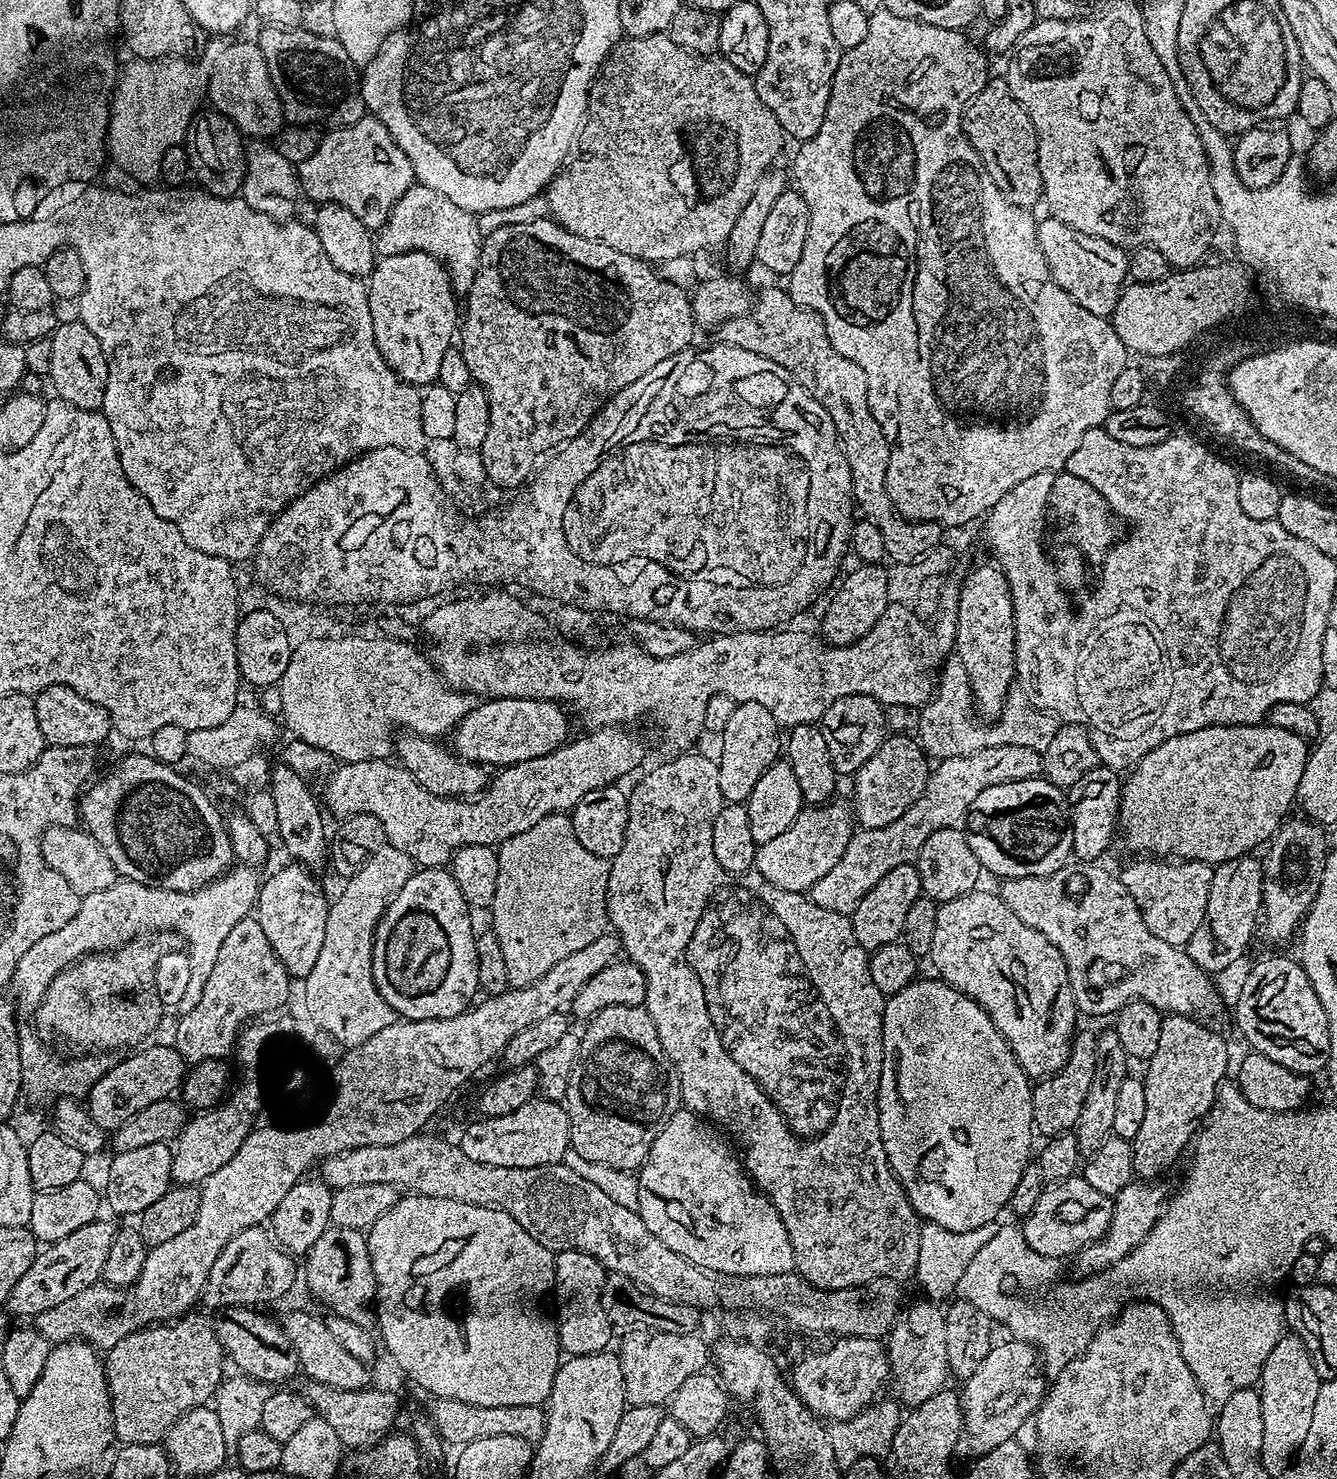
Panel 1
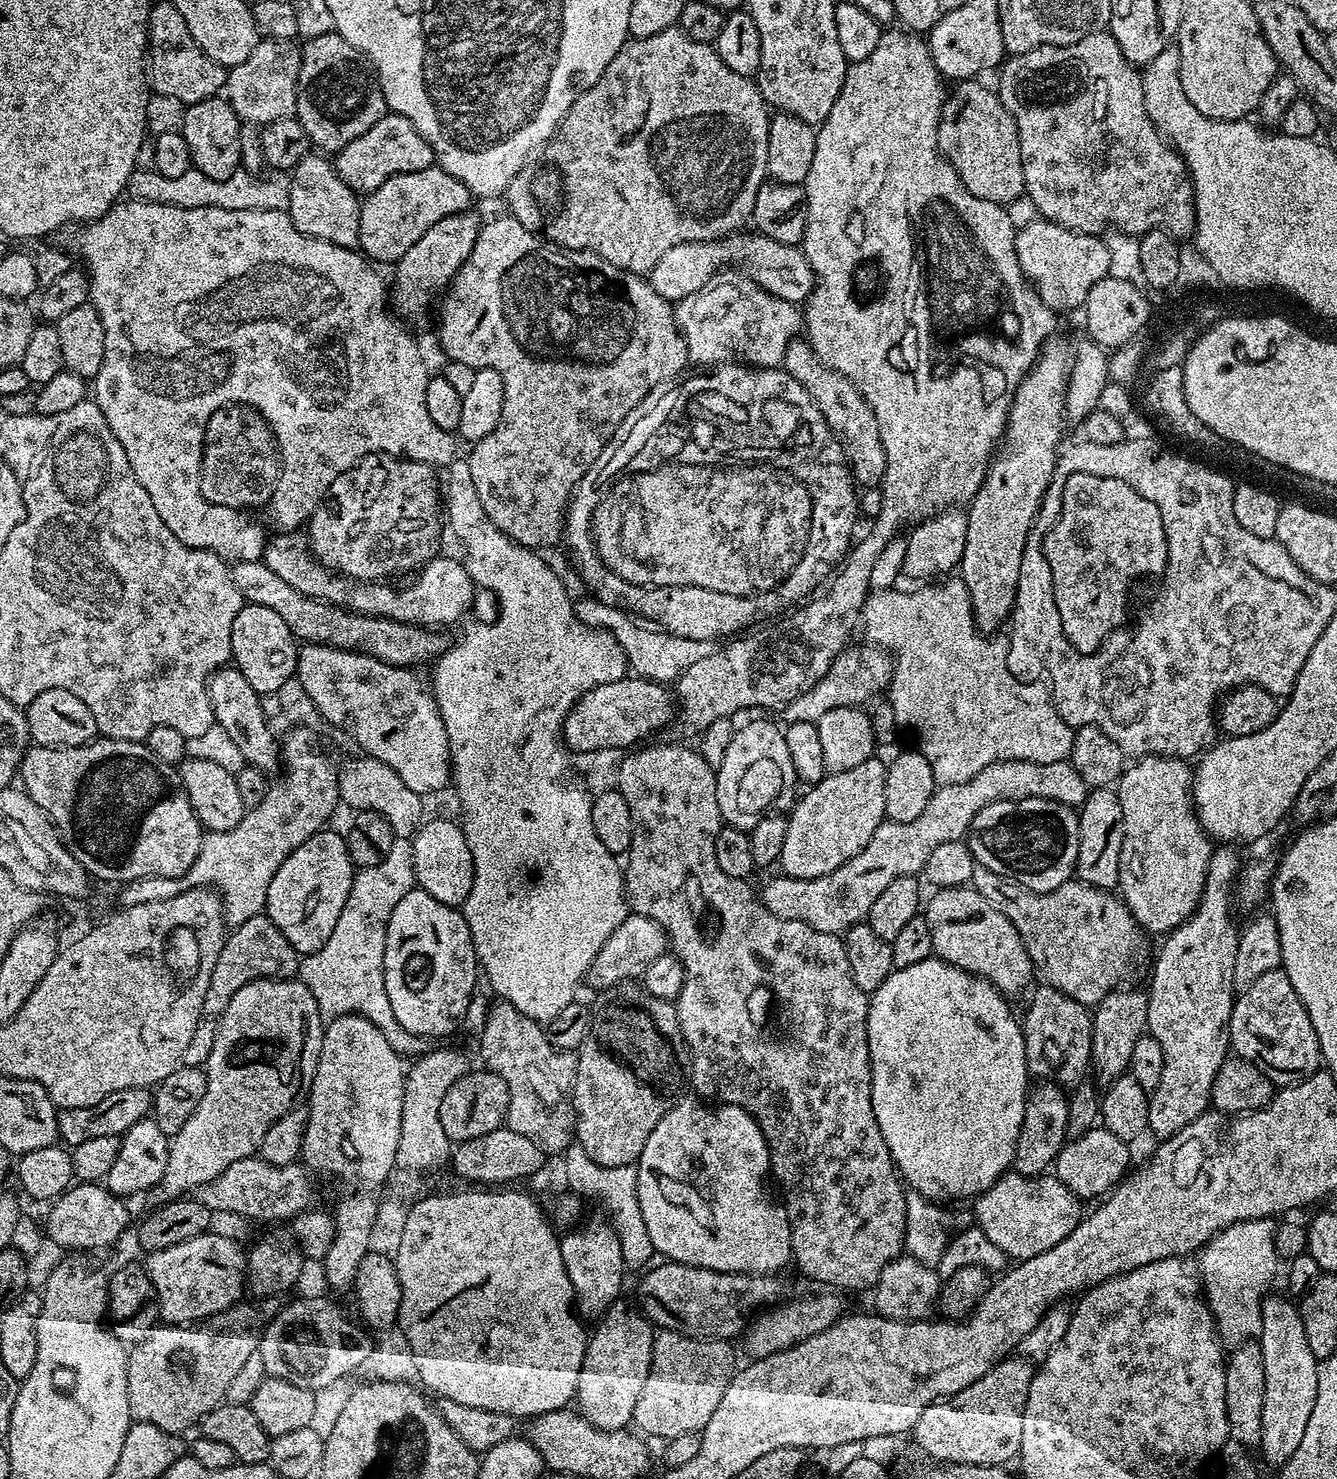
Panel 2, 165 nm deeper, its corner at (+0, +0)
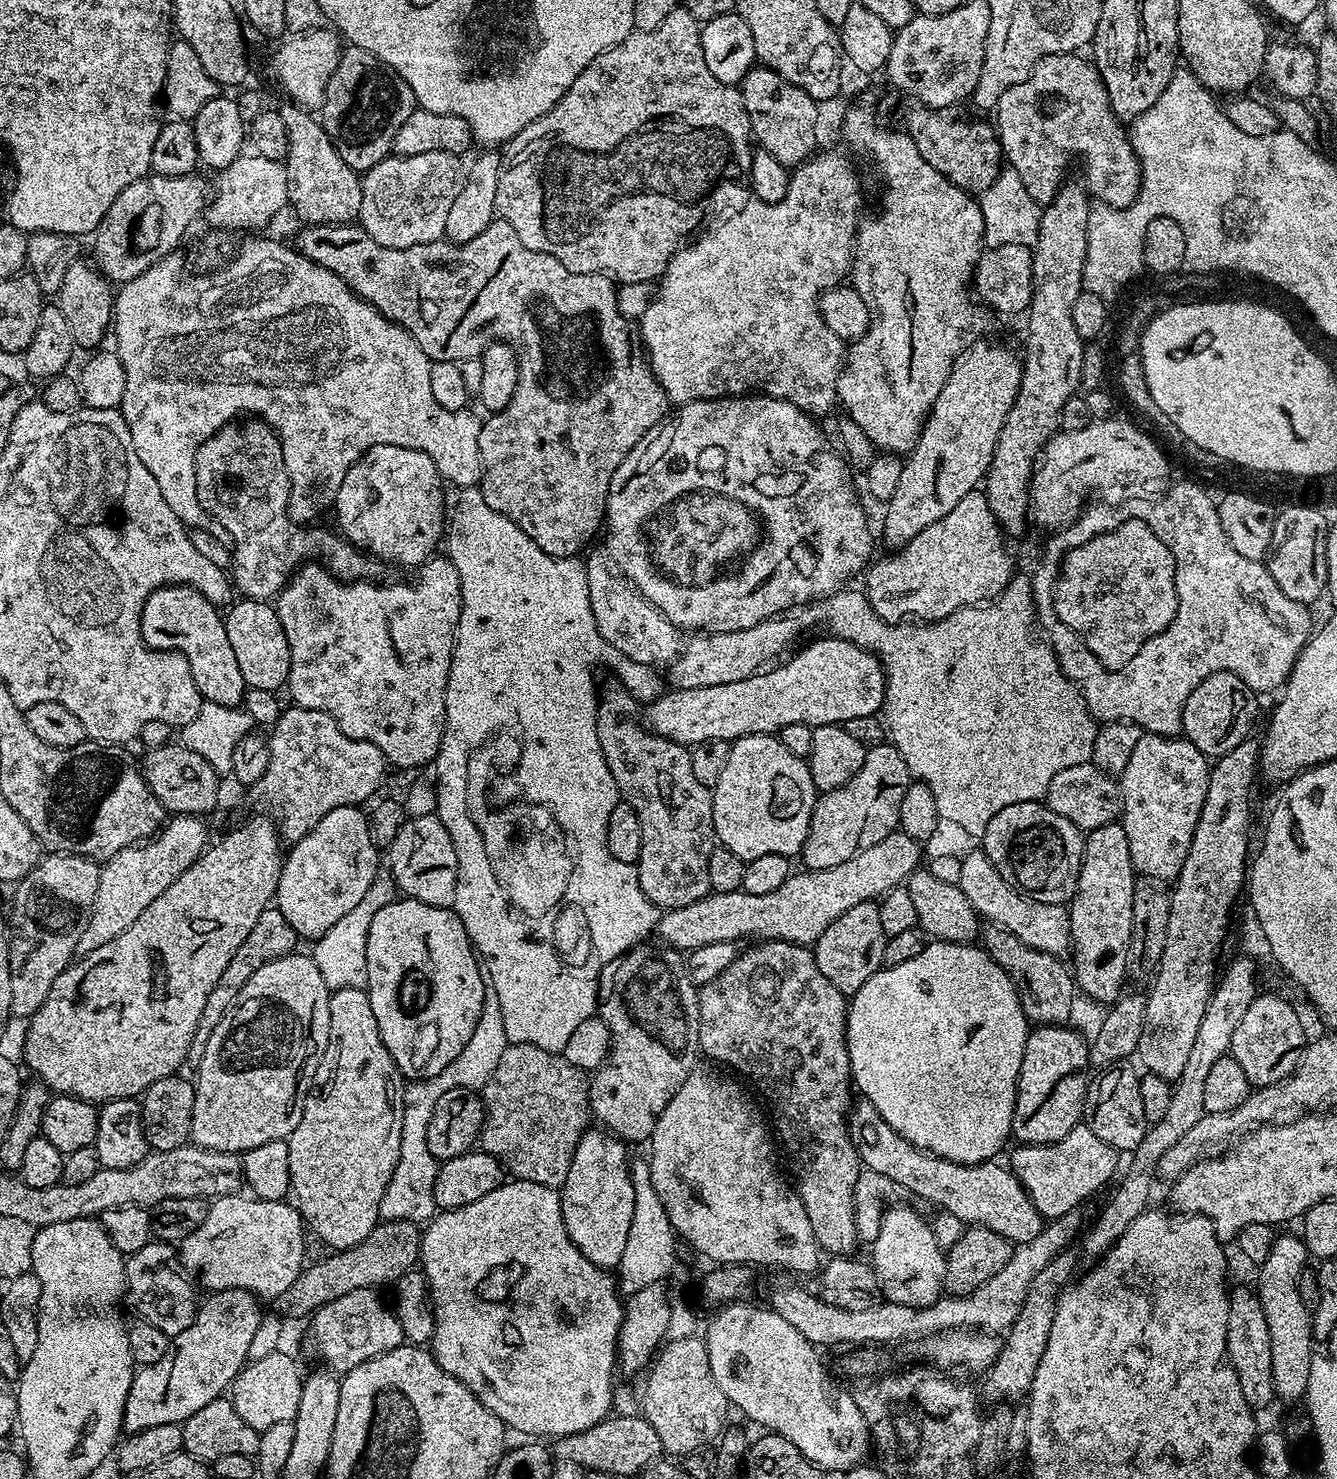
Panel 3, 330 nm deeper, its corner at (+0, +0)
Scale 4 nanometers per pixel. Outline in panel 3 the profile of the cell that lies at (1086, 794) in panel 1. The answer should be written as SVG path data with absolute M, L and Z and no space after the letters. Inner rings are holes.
M1123 823L1098 826L1084 836L1084 857L1080 863L1078 886L1067 905L1072 935L1070 964L1074 969L1077 989L1103 1006L1120 999L1125 991L1124 979L1130 976L1128 951L1137 879L1138 873L1132 865L1130 842L1126 840Z

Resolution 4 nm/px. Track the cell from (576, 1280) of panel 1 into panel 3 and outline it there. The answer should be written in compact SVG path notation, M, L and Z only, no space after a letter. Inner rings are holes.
M607 1130L592 1131L585 1131L578 1142L566 1182L559 1189L562 1218L574 1246L578 1246L594 1266L616 1270L626 1251L630 1221L634 1218L634 1182L628 1169L630 1155L620 1137Z

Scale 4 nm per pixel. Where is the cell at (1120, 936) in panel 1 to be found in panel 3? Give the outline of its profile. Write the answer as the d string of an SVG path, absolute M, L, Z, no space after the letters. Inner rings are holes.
M983 850L963 853L960 861L962 862L962 878L959 886L962 894L966 894L972 909L985 921L1010 930L1010 934L1022 938L1026 946L1034 946L1036 950L1042 950L1051 956L1063 957L1071 949L1072 935L1068 909L1065 905L1038 902L1032 896L1025 896L1019 888L1015 888L1010 881L1002 878L1002 874L998 874L994 862L990 862L990 858Z

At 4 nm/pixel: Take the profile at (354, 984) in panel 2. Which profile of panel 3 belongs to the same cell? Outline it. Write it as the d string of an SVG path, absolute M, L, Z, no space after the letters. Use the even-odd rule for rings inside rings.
M380 875L366 890L365 897L350 910L345 917L340 918L317 940L313 945L312 957L318 970L321 971L322 980L326 982L331 991L344 988L364 988L368 982L366 974L366 939L378 910L388 905L396 898L396 887L391 877Z

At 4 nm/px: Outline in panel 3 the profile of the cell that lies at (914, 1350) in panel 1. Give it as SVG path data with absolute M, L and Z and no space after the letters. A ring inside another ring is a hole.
M892 1206L885 1211L881 1230L870 1244L870 1263L880 1280L884 1300L898 1302L902 1306L925 1308L939 1300L944 1292L946 1252L938 1246L938 1242L934 1242L931 1223L908 1207Z

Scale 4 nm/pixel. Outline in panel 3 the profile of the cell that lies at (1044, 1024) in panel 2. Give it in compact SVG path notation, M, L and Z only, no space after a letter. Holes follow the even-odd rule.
M988 922L983 925L982 940L983 936L982 947L984 951L990 954L990 958L994 958L994 962L998 962L998 966L1002 966L1002 970L1006 970L1010 982L1014 982L1016 993L1018 994L1018 1002L1022 1002L1022 1010L1028 1021L1036 1026L1041 1024L1067 1025L1071 1021L1068 1019L1072 1016L1072 995L1077 995L1078 992L1076 981L1069 965L1059 956L1051 956L1042 950L1036 950L1034 946L1026 946L1026 942L1022 942L1022 938L1016 937L1015 934L1010 934L1010 930L999 928L994 923Z

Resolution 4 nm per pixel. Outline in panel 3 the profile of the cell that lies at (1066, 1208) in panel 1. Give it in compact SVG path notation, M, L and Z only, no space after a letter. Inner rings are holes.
M863 1098L853 1103L848 1114L848 1133L860 1155L863 1167L886 1174L899 1185L911 1192L913 1197L922 1200L933 1200L937 1209L954 1214L966 1226L975 1226L994 1230L994 1234L1002 1234L1002 1238L1011 1240L1013 1245L1030 1242L1030 1238L1038 1238L1045 1226L1045 1217L1030 1202L1022 1182L1012 1172L1011 1167L1000 1165L1000 1162L987 1164L959 1164L943 1160L932 1152L923 1152L918 1146L906 1142L874 1110L874 1106Z

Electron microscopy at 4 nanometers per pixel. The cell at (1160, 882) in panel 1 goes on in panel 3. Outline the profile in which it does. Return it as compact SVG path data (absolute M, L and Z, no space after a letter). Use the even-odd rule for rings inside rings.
M1142 734L1138 738L1138 746L1134 746L1134 754L1130 754L1130 762L1126 762L1126 770L1119 773L1118 783L1120 786L1120 803L1122 805L1122 823L1126 830L1126 840L1130 842L1130 858L1140 876L1158 878L1165 882L1175 881L1176 875L1182 870L1182 862L1186 862L1186 854L1190 854L1190 842L1194 838L1194 826L1198 826L1198 814L1202 814L1202 802L1206 802L1206 786L1210 760L1198 751L1189 740L1173 738L1170 736L1153 736Z

